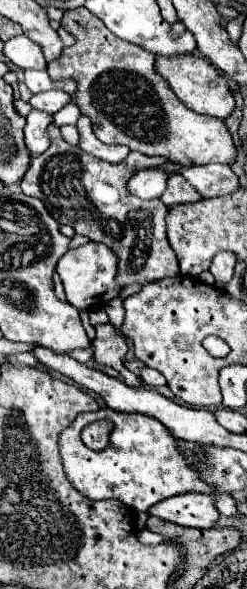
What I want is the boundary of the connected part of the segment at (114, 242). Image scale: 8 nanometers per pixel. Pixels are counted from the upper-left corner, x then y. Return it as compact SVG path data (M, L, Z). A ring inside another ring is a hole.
M54 124L48 126L48 136L52 144L46 152L32 158L20 184L22 192L42 200L46 210L60 224L70 224L76 234L112 248L118 256L118 284L122 284L122 288L136 282L146 284L166 276L176 276L180 272L178 260L166 240L164 218L168 208L162 200L138 200L132 194L124 194L130 176L136 170L156 166L156 158L142 152L130 152L122 164L110 164L106 160L92 158L78 146L66 144L60 136L60 128Z

